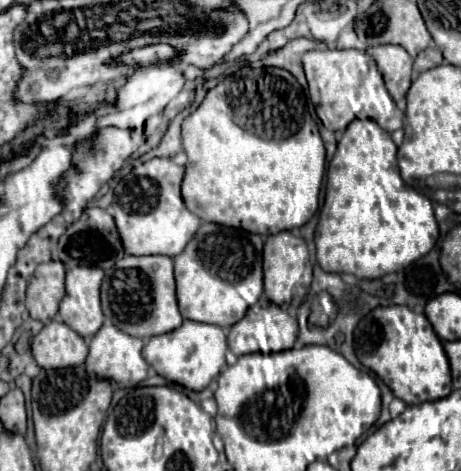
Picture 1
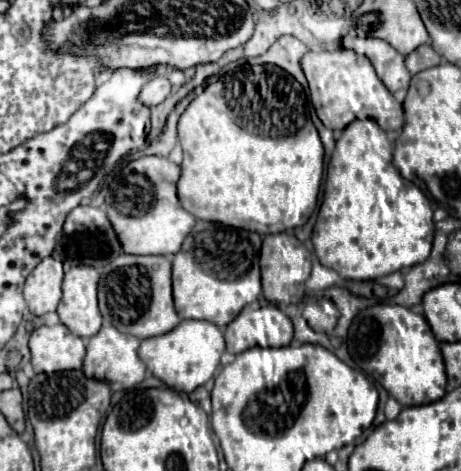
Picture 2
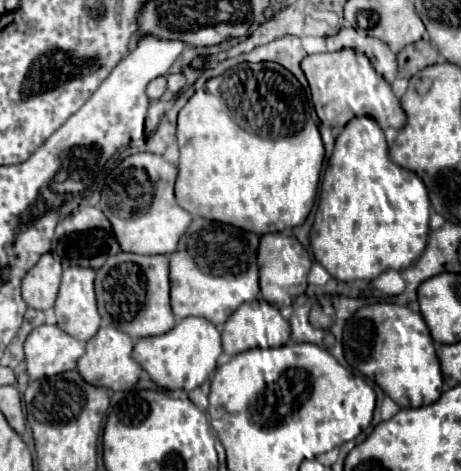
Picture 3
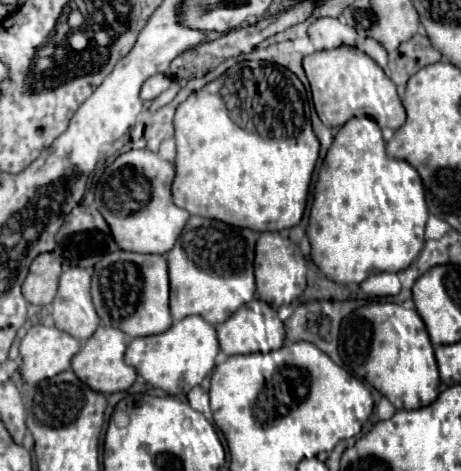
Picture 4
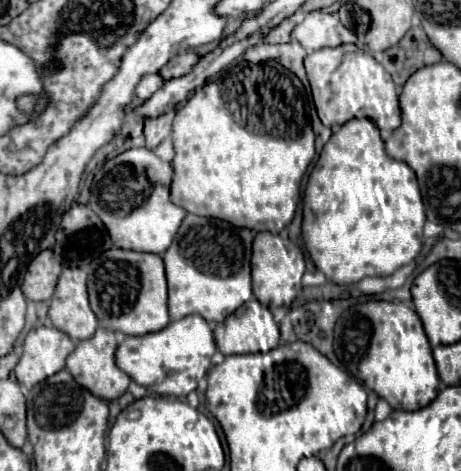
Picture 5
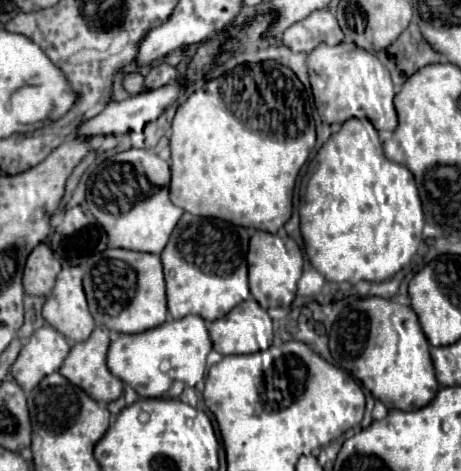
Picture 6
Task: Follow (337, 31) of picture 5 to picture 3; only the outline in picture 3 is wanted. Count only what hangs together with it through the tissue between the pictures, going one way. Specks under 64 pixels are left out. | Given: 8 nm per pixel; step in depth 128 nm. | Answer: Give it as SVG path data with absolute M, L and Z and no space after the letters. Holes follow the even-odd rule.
M342 28L336 36L326 38L328 52L336 52L336 50L342 50L342 48L354 48L356 38L358 38L358 32L354 28Z

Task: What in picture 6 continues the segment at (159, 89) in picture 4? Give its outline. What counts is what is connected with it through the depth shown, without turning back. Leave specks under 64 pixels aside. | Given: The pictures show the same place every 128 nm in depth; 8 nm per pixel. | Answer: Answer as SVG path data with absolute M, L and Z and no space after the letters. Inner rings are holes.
M134 72L134 74L128 74L124 78L124 88L130 92L130 94L140 94L146 90L144 86L144 76L140 72Z

